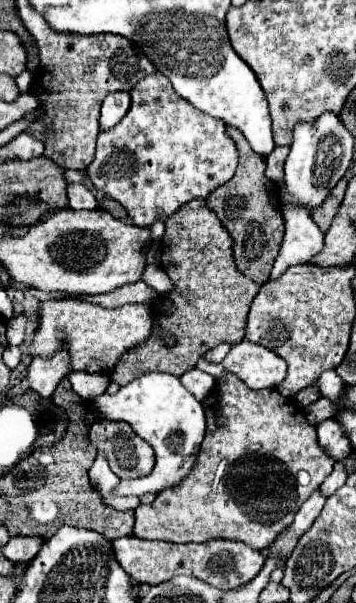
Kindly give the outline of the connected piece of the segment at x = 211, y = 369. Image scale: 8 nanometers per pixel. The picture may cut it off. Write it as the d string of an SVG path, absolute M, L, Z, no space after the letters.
M204 356L200 358L200 362L196 364L196 368L200 368L200 370L204 370L204 372L212 374L214 378L220 378L220 376L226 372L222 364L210 364L210 362L206 362L206 358L204 358Z

